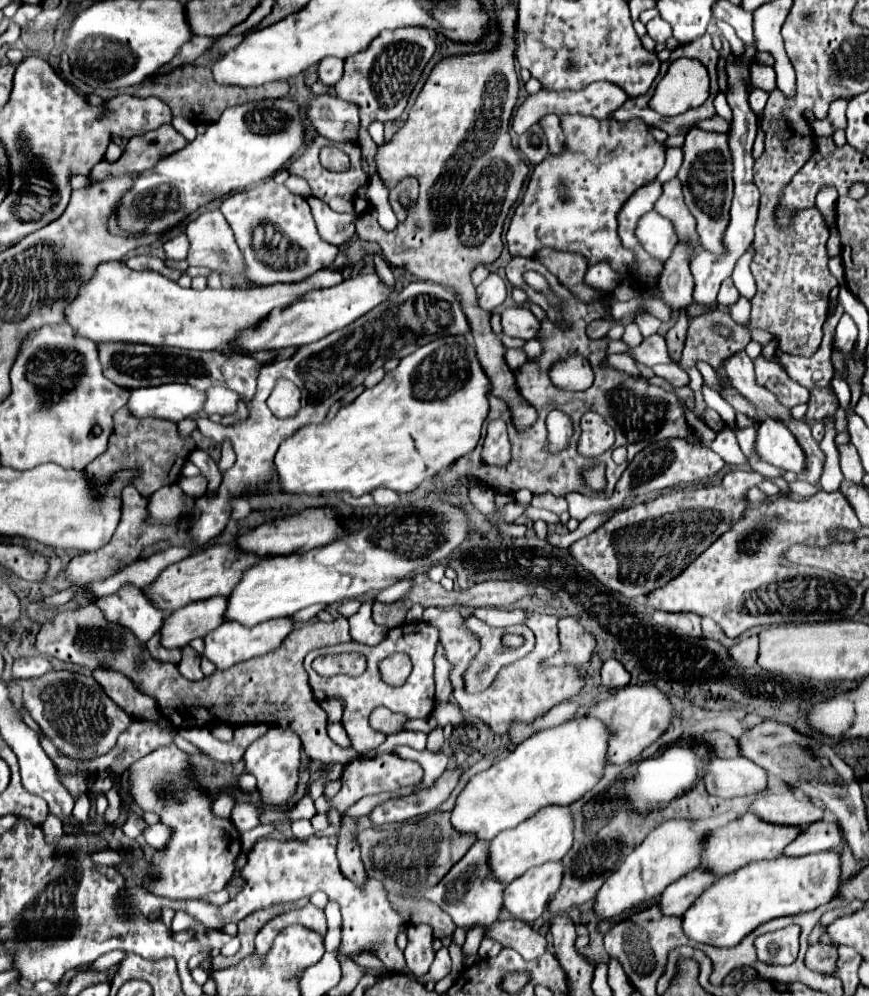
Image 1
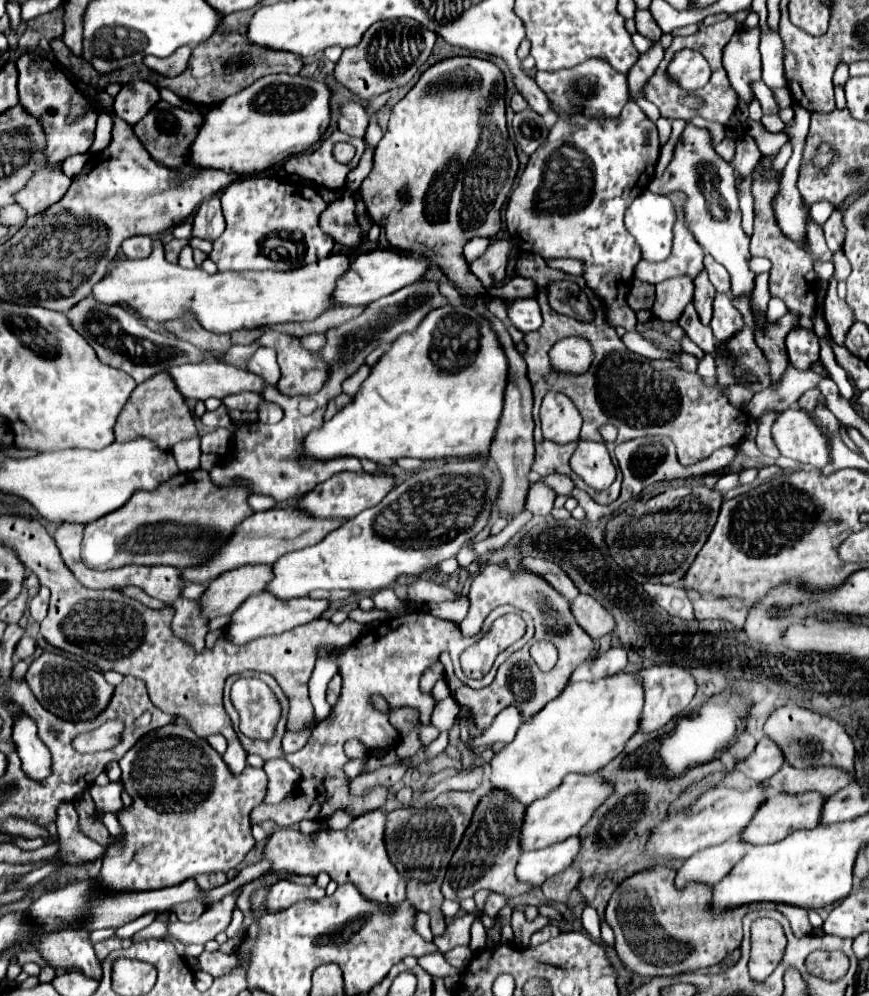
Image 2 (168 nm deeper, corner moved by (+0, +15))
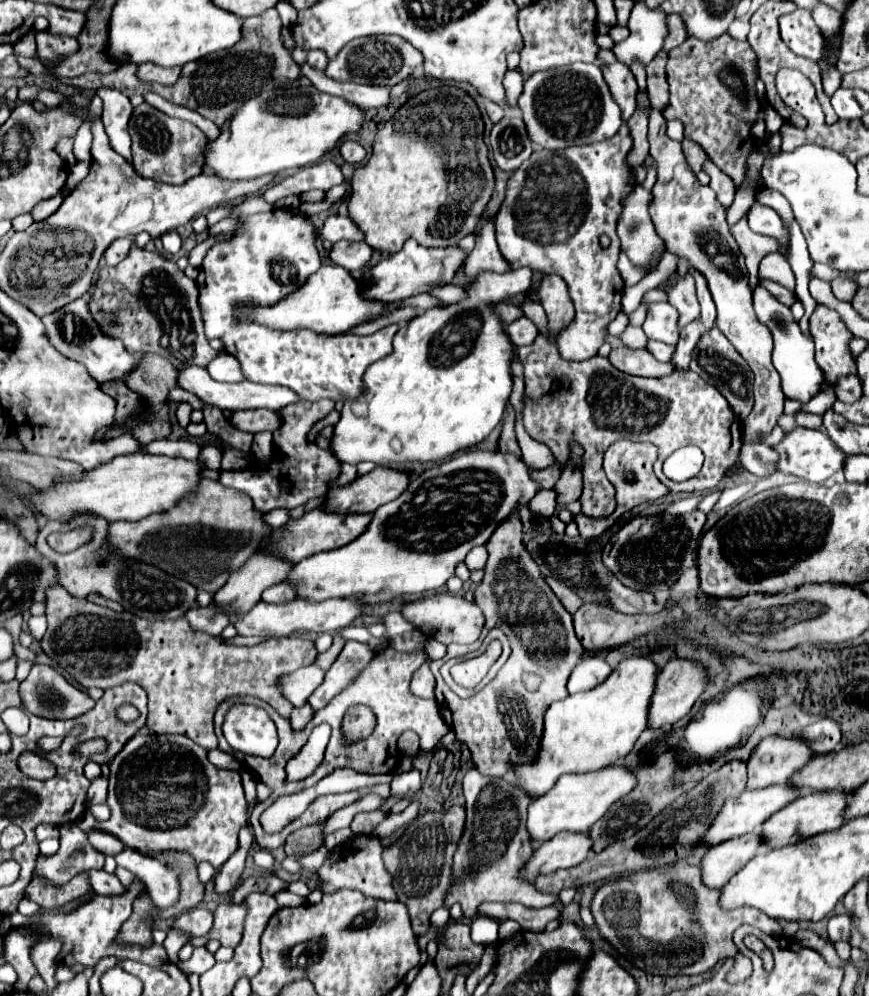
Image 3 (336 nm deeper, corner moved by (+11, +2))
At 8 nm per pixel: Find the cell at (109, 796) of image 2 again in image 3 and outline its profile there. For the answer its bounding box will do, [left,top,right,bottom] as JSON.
[88,777,108,805]

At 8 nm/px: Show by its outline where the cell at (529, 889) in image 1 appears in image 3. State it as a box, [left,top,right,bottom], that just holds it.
[522,833,592,883]

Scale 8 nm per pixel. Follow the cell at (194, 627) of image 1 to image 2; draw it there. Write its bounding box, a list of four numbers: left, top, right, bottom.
[199,564,273,620]

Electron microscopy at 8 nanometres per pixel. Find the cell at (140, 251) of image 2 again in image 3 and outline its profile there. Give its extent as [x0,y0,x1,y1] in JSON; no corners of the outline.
[104,239,132,265]

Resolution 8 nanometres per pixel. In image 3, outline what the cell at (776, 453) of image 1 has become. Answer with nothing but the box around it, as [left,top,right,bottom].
[774,427,846,483]

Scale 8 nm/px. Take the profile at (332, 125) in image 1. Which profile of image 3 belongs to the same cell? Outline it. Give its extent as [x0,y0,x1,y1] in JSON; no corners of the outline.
[340,141,366,163]

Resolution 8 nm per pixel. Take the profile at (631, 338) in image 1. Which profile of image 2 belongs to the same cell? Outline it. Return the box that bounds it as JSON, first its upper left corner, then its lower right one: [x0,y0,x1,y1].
[507,100,657,330]

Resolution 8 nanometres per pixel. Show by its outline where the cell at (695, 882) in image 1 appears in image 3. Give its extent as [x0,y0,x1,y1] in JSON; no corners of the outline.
[702,833,764,889]

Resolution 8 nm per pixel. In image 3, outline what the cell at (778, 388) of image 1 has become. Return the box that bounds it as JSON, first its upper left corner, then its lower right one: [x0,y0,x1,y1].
[690,327,752,419]

